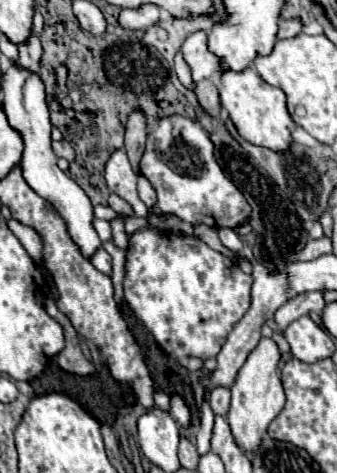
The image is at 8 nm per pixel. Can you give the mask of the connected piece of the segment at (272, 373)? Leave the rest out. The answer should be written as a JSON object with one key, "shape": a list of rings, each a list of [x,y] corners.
{"shape":[[[260,338],[260,344],[256,346],[254,352],[250,352],[248,360],[238,372],[238,378],[234,382],[232,390],[232,404],[228,410],[228,424],[234,434],[236,444],[240,444],[240,450],[248,456],[260,448],[260,440],[264,438],[268,424],[280,414],[286,398],[282,390],[282,382],[278,376],[278,360],[280,360],[280,350],[270,338]]]}

